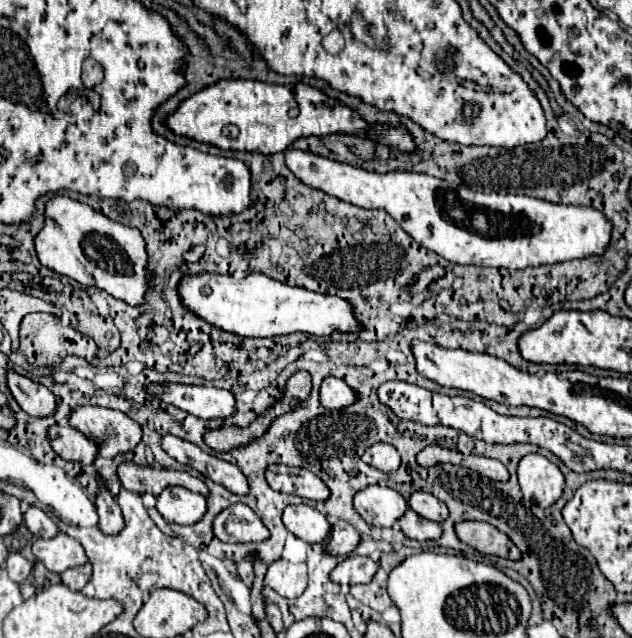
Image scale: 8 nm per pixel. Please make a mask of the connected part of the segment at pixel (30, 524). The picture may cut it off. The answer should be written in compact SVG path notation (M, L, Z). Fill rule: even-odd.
M31 506L25 512L25 524L31 530L31 534L37 538L53 538L59 532L57 524L37 506Z

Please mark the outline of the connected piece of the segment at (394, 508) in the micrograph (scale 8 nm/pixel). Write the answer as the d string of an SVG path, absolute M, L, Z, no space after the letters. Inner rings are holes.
M383 486L359 490L353 504L361 518L371 526L393 526L407 510L407 500L399 492Z

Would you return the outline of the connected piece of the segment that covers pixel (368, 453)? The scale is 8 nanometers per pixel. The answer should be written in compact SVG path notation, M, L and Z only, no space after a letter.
M373 444L363 452L363 462L381 470L381 472L395 472L401 464L399 452L391 444Z

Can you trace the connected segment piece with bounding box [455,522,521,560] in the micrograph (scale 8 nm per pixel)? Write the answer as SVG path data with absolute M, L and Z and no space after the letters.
M459 522L455 532L461 542L469 544L471 548L479 550L481 554L493 554L509 560L519 560L521 552L511 544L509 536L503 536L495 526L483 522Z

